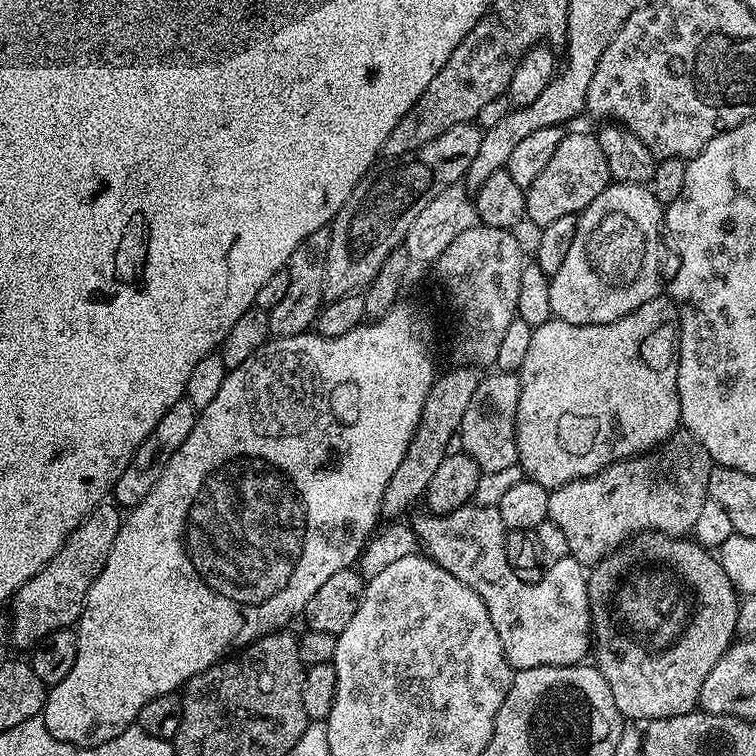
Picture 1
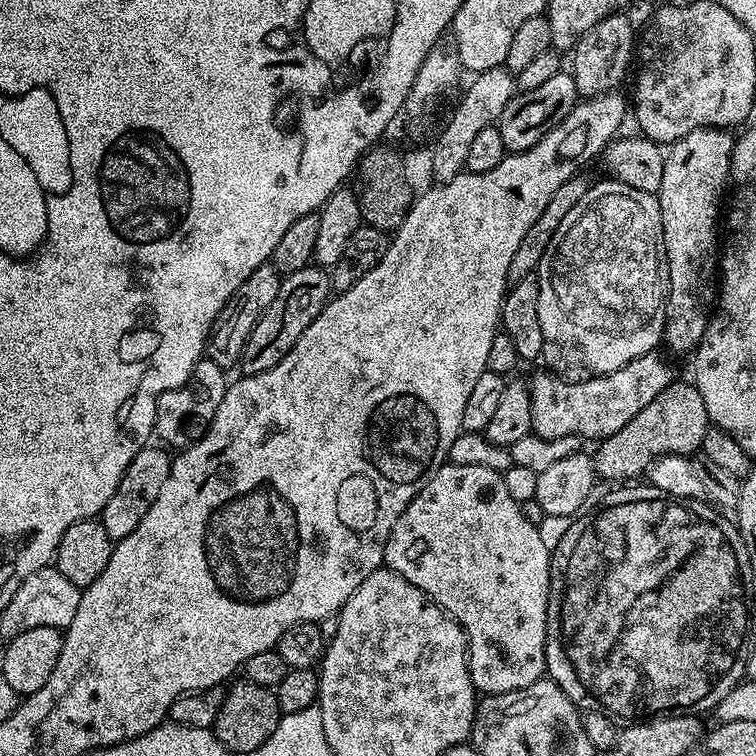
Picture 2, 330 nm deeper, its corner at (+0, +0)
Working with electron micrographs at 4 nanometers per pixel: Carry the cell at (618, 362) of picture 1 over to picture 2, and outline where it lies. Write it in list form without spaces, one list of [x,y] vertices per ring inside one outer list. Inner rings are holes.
[[[699,128],[690,134],[686,134],[681,140],[677,140],[675,144],[667,149],[664,157],[664,169],[662,170],[662,186],[658,193],[660,202],[660,213],[662,214],[662,230],[664,231],[664,247],[663,255],[666,257],[666,303],[664,306],[664,338],[663,343],[668,344],[668,348],[672,352],[688,352],[695,353],[696,347],[700,344],[700,339],[706,334],[708,322],[714,312],[714,305],[718,300],[718,236],[716,240],[716,228],[718,232],[718,221],[722,216],[722,204],[720,208],[720,199],[725,199],[726,185],[729,183],[730,162],[732,161],[732,146],[734,136],[731,131],[722,128]]]

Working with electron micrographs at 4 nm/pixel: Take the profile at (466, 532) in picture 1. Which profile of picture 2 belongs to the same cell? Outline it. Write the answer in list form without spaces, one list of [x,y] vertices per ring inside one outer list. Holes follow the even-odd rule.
[[[449,462],[425,480],[420,493],[408,503],[406,510],[402,510],[402,514],[392,523],[388,541],[384,544],[384,564],[391,571],[406,578],[406,582],[418,586],[418,590],[425,592],[436,605],[460,623],[460,629],[468,639],[468,669],[470,669],[470,678],[474,682],[477,693],[491,694],[522,690],[526,686],[538,682],[545,675],[546,618],[548,617],[548,587],[552,581],[552,562],[549,545],[544,545],[544,540],[540,537],[540,530],[537,525],[530,522],[530,518],[526,518],[521,504],[514,502],[514,498],[510,498],[501,473],[487,469],[486,466],[454,465]]]

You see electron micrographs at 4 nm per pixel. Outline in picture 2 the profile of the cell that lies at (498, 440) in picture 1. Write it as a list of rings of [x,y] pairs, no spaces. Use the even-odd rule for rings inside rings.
[[[659,351],[647,352],[609,376],[589,380],[564,380],[551,370],[534,373],[532,380],[527,381],[532,432],[546,440],[572,435],[593,442],[618,434],[630,418],[642,414],[642,410],[674,382],[671,366],[660,355]]]

